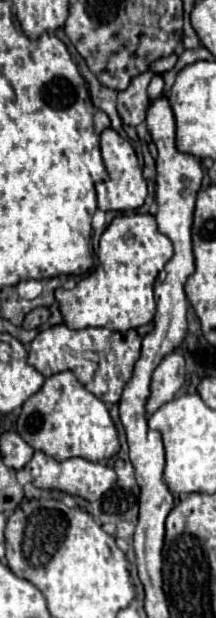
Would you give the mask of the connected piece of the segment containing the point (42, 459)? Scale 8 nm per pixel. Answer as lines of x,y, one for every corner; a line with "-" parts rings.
36,452
34,458
24,466
24,470
32,476
32,484
44,490
62,490
72,496
80,496
88,502
98,500
106,490
110,490
116,482
116,472
100,462
88,462
84,458
70,458
64,462
58,462
44,452

